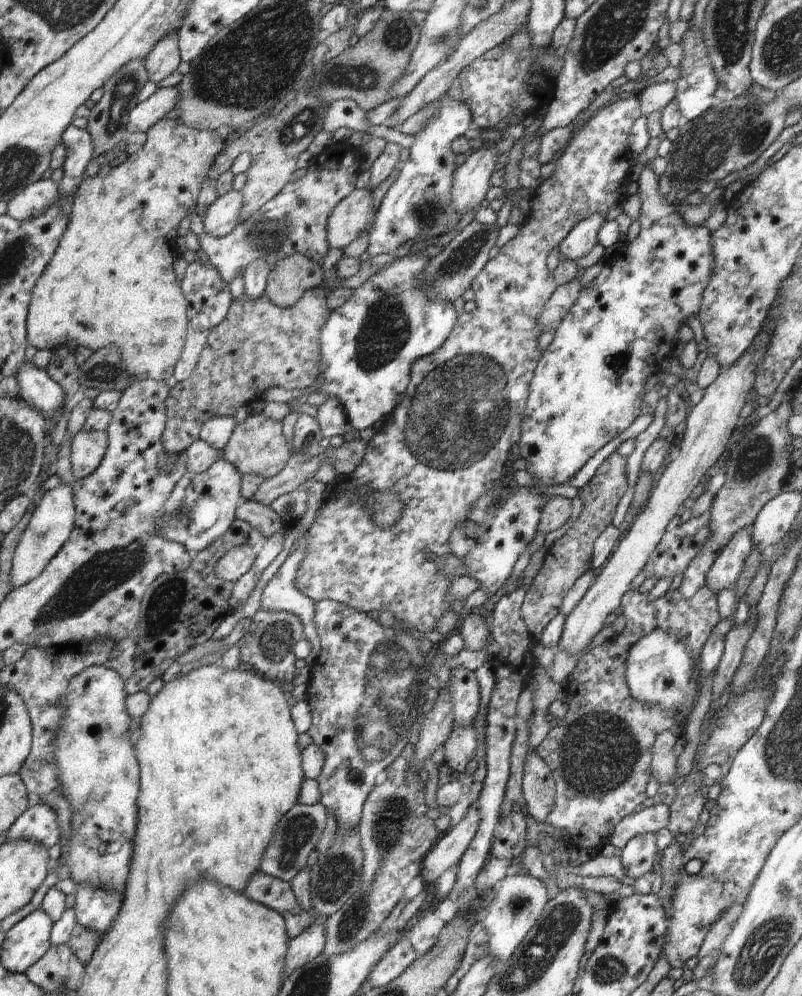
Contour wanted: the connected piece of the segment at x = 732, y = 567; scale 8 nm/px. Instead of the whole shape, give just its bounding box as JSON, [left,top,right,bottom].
[705,526,752,596]

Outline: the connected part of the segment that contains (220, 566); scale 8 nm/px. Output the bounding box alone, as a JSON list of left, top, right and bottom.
[216,545,257,581]

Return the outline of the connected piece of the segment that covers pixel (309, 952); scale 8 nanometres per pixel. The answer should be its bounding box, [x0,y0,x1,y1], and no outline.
[285,917,328,978]

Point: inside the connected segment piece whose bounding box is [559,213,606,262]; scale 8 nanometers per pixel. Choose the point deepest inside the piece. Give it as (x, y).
(578, 242)

